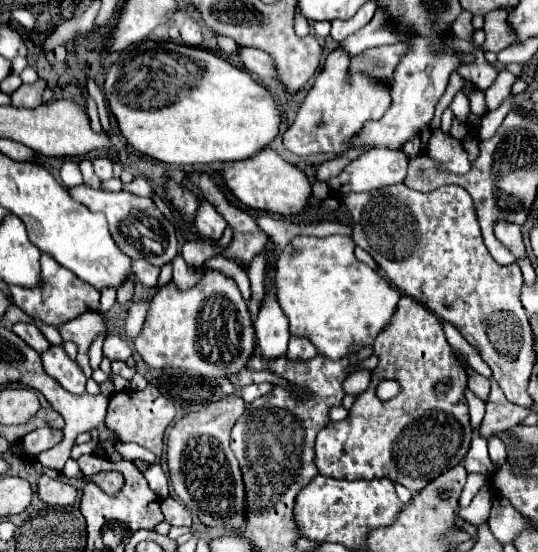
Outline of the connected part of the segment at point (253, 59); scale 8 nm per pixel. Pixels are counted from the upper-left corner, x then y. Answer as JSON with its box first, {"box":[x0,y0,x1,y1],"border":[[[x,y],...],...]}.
{"box":[237,46,275,78],"border":[[[241,46],[237,56],[251,74],[255,74],[259,78],[273,78],[275,76],[275,66],[273,66],[273,60],[267,52],[257,50],[257,48]]]}

